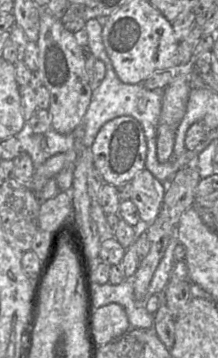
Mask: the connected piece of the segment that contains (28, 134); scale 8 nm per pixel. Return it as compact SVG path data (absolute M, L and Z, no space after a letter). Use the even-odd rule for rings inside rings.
M27 122L16 138L22 151L31 157L35 168L56 154L65 154L76 149L76 139L73 134L61 134L54 129L36 132Z

